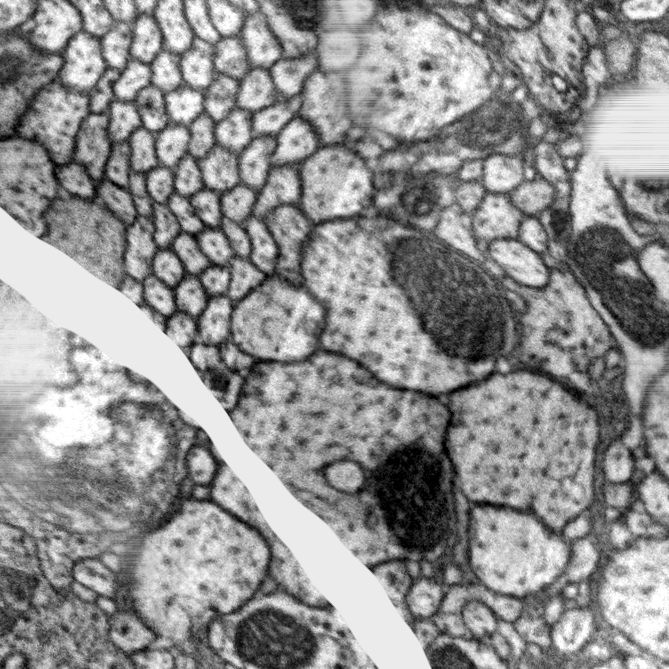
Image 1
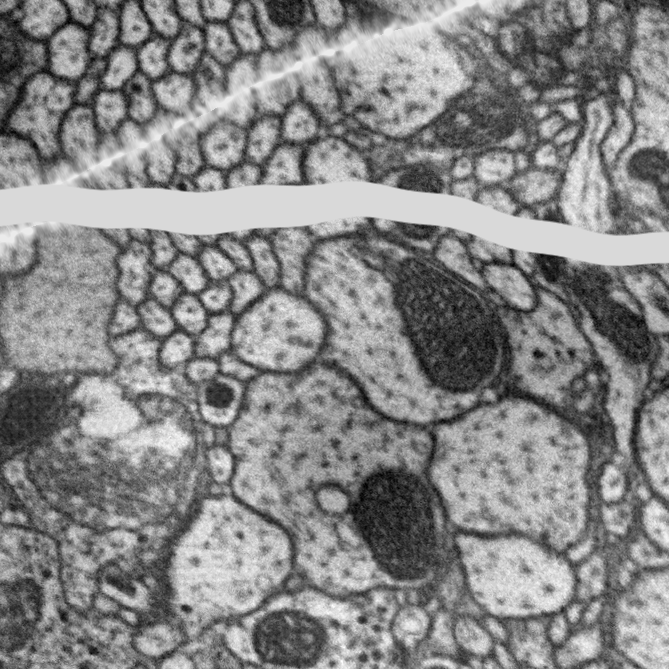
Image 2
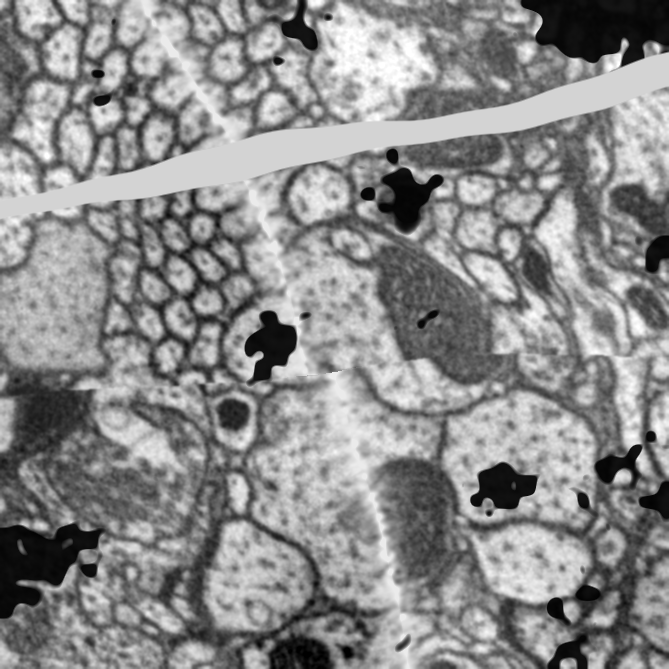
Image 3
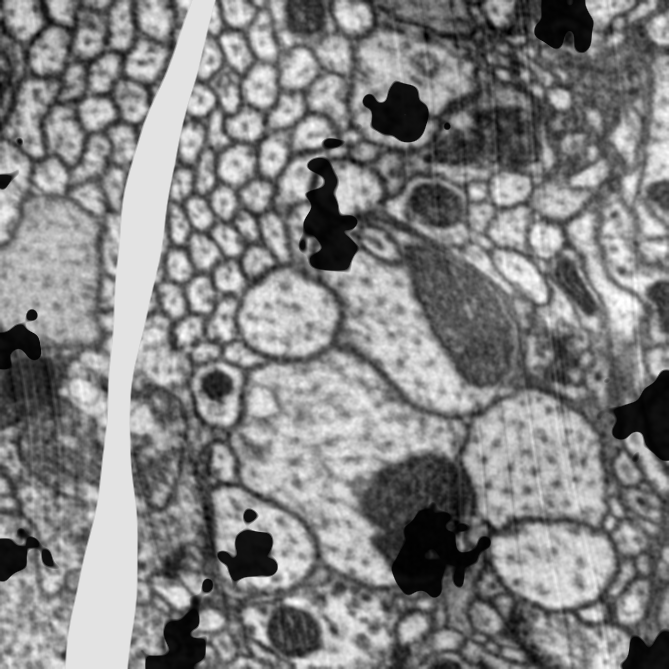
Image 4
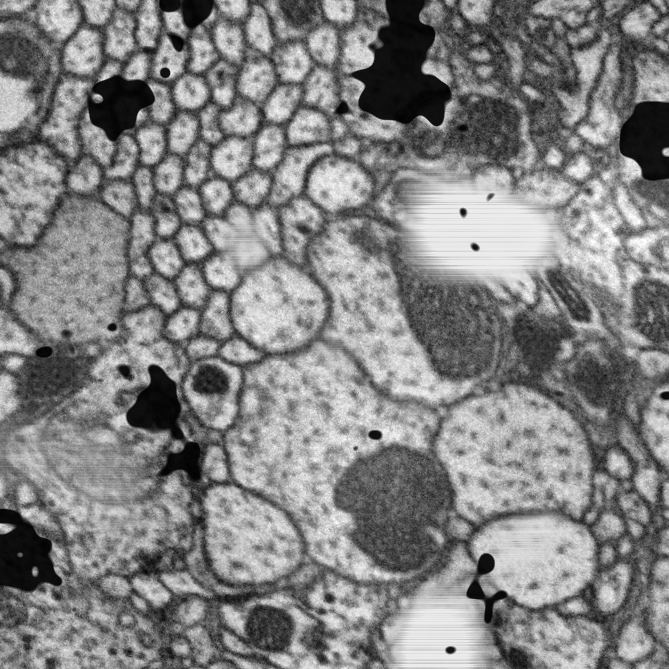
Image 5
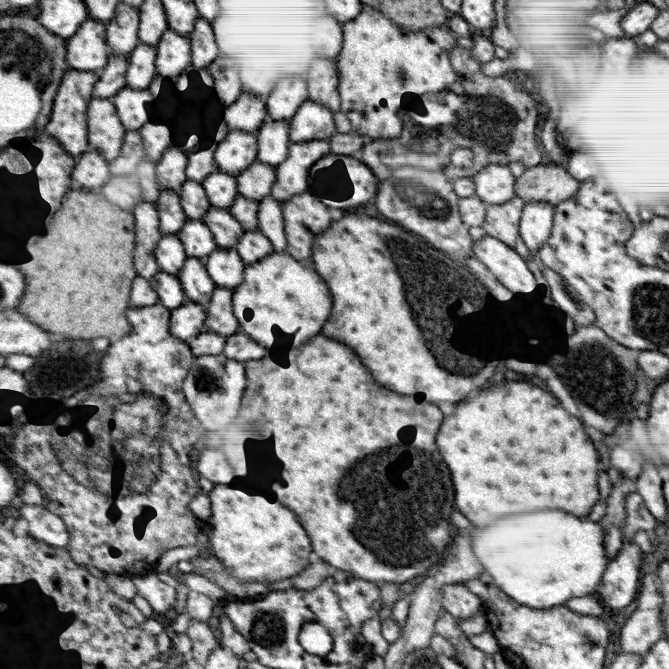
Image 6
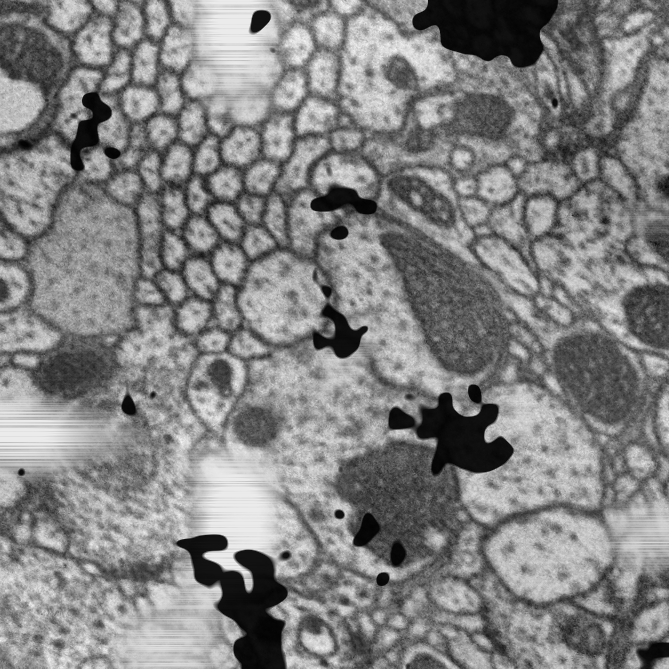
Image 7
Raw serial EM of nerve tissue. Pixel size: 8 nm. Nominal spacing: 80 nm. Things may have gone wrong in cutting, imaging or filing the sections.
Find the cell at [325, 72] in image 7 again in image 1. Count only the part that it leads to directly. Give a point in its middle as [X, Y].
[325, 102]

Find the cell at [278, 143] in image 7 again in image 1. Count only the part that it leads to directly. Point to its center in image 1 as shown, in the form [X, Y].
[255, 163]

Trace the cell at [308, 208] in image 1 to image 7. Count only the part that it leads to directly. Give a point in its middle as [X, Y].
[342, 178]

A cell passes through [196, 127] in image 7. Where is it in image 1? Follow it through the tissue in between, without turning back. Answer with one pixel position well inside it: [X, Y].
[173, 143]

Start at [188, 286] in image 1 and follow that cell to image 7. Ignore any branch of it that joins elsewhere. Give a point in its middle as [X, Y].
[199, 272]

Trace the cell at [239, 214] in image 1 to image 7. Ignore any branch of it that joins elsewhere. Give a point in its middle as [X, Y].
[262, 178]

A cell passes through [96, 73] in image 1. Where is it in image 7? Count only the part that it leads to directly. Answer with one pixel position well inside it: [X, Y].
[95, 46]

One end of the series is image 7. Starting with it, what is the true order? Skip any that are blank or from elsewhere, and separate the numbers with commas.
7, 6, 5, 4, 3, 2, 1

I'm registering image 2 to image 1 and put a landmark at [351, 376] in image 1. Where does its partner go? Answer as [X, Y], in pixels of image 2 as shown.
[342, 398]

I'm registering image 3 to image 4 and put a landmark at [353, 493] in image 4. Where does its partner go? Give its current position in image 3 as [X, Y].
[354, 516]

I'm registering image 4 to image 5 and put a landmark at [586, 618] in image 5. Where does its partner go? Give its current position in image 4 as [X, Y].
[617, 624]

